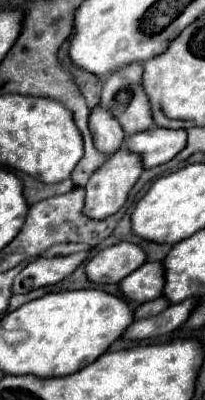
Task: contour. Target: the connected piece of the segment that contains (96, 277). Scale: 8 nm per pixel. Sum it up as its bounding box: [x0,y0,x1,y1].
[86,241,146,285]

